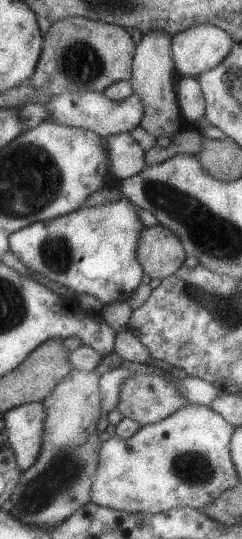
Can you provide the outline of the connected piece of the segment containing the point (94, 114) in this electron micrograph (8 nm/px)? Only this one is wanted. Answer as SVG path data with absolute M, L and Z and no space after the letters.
M98 91L85 93L64 92L54 95L44 105L47 108L47 112L49 112L49 121L54 121L61 125L80 127L97 133L101 137L129 133L133 128L140 125L143 116L145 116L145 106L139 100L137 92L133 92L129 98L119 102L118 105L110 103L107 96Z

